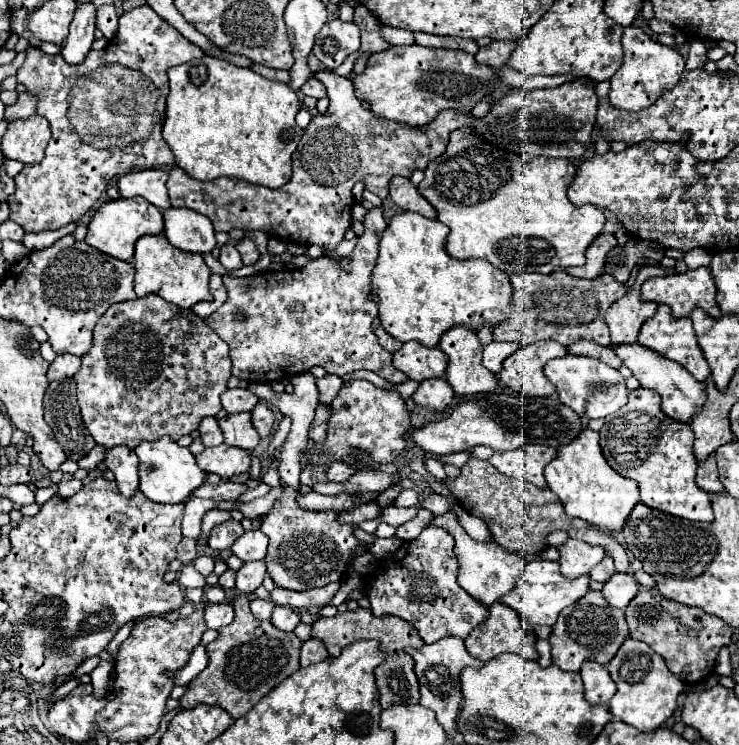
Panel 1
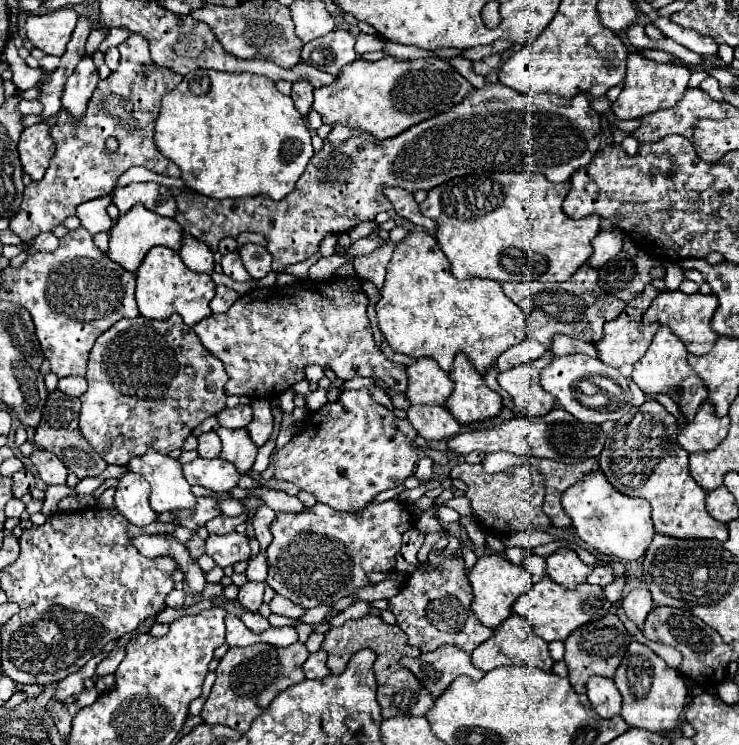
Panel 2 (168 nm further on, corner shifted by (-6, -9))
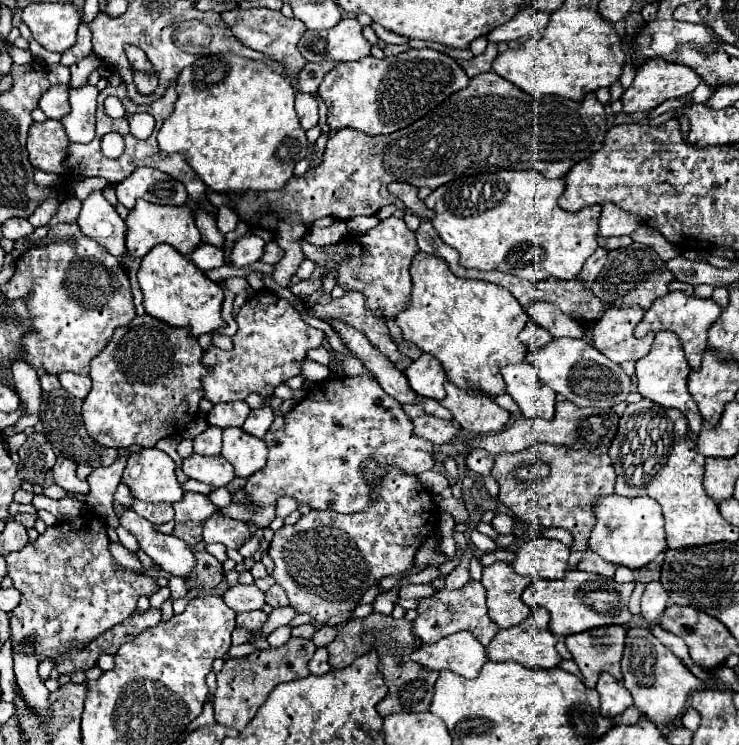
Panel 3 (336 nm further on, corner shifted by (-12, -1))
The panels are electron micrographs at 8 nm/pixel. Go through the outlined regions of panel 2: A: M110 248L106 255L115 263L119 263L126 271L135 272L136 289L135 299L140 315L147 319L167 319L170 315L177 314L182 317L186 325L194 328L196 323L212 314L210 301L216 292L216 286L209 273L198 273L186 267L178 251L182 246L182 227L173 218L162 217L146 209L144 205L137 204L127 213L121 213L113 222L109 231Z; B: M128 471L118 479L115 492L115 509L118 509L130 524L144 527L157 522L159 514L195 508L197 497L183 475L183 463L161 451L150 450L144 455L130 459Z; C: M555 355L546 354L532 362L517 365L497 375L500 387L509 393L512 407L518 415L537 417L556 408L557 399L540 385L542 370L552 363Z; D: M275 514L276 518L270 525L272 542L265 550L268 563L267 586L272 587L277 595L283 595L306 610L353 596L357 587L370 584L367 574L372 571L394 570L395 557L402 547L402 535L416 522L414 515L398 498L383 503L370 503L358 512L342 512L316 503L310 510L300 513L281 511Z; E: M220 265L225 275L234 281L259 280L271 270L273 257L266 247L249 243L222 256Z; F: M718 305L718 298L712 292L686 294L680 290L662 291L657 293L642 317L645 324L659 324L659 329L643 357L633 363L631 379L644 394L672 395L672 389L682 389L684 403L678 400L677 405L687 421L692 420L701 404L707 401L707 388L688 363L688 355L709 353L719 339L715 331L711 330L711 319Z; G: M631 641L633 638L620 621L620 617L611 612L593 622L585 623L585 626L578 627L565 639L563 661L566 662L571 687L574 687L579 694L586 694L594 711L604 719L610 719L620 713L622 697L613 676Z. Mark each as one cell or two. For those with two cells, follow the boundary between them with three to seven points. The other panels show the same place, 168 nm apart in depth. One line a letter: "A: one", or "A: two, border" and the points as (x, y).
A: two, border (177, 251), (167, 246), (154, 246), (143, 257), (135, 271)
B: two, border (128, 470), (140, 474), (149, 485), (149, 505), (159, 513)
C: one
D: one
E: two, border (238, 250), (237, 253), (241, 262), (251, 278)
F: two, border (659, 326), (667, 326), (689, 353)
G: two, border (612, 678), (593, 674), (585, 683), (585, 693)

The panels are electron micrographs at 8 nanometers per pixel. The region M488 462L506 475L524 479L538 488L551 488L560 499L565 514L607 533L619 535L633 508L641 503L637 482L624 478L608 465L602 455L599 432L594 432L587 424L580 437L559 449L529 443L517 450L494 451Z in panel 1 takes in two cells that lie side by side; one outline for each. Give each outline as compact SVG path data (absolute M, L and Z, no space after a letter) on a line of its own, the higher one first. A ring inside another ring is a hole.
M587 424L580 437L559 447L558 456L545 466L544 477L547 487L560 499L565 514L607 533L619 535L633 508L641 503L637 482L624 478L608 465L602 455L599 432L594 432Z
M529 443L517 450L494 451L488 462L499 472L511 475L538 488L546 488L544 469L558 456L558 449Z

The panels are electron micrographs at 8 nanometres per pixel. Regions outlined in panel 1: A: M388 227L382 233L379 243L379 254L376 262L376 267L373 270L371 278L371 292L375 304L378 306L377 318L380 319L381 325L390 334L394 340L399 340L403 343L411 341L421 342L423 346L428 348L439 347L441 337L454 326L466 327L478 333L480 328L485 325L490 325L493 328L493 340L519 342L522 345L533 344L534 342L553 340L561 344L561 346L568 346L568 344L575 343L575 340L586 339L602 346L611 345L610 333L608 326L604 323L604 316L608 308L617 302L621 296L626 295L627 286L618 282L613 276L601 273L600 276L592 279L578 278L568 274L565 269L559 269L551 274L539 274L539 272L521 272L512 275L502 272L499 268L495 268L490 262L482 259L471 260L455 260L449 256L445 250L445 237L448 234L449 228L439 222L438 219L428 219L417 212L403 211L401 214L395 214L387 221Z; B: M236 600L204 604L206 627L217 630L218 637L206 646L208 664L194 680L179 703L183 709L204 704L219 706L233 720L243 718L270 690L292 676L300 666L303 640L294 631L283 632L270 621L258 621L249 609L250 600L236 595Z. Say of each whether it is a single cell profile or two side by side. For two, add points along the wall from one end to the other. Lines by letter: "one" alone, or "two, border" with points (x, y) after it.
A: two, border (509, 275), (512, 289), (511, 315), (493, 329)
B: two, border (231, 601), (234, 610), (233, 620), (217, 631)

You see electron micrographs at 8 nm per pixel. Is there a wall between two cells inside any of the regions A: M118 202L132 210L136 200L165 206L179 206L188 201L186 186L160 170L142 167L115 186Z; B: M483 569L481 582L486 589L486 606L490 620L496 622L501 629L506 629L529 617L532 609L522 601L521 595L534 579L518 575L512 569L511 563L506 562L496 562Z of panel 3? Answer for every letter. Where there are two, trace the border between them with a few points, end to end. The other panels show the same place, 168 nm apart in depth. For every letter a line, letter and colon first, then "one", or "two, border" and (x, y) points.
A: one
B: one

